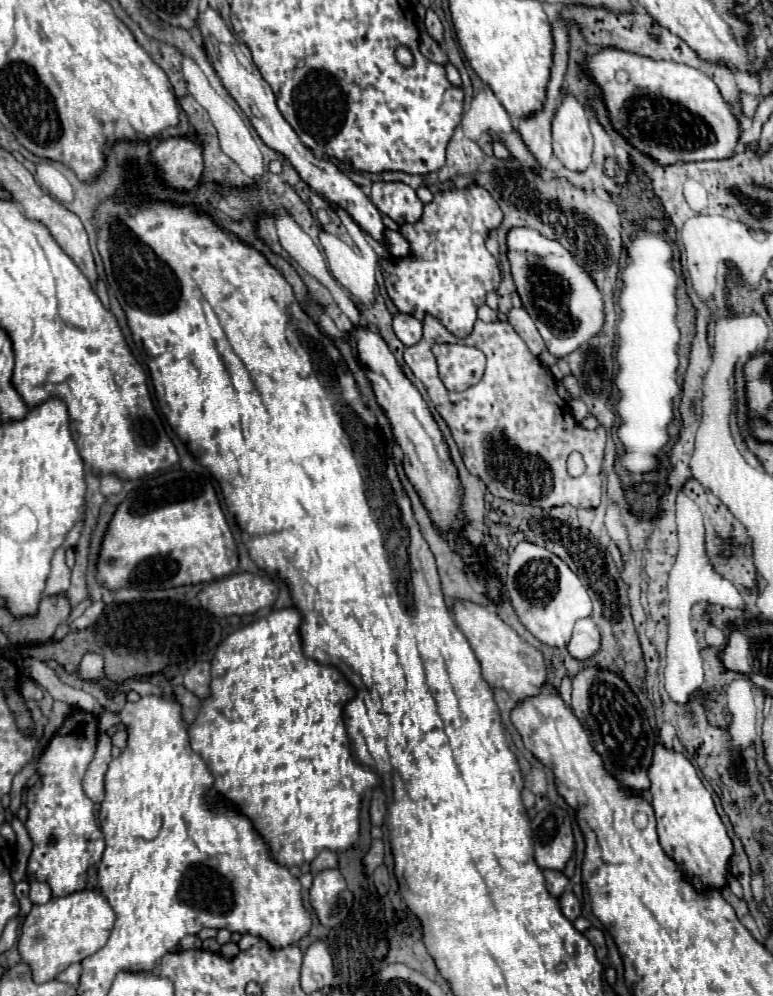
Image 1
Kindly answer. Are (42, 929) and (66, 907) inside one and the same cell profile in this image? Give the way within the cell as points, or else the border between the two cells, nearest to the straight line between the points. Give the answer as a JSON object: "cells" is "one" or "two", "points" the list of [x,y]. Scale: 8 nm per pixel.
{"cells":"one","points":[[54,914],[63,910]]}

